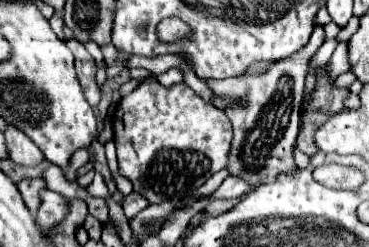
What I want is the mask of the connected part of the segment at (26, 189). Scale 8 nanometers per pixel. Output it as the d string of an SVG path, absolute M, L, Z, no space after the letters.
M34 178L34 180L22 180L18 184L18 190L22 194L22 200L26 204L26 208L36 214L38 212L38 202L40 202L40 192L42 188L46 188L46 182L42 178Z

